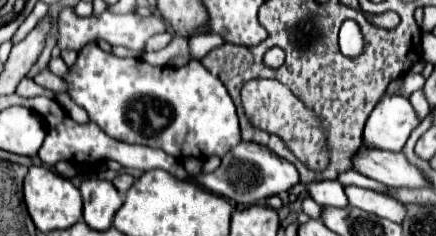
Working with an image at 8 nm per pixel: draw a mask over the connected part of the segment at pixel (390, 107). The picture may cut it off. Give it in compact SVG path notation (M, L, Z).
M384 96L366 122L364 142L380 150L402 150L418 124L420 118L408 98Z

